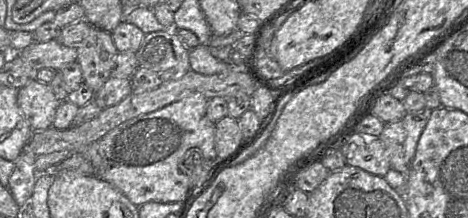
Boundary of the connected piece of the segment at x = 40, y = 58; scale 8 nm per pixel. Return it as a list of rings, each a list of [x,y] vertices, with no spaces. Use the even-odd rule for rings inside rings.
[[[58,39],[34,42],[18,54],[32,67],[35,73],[42,68],[57,71],[64,65],[77,60],[77,48],[64,46],[59,43]]]

